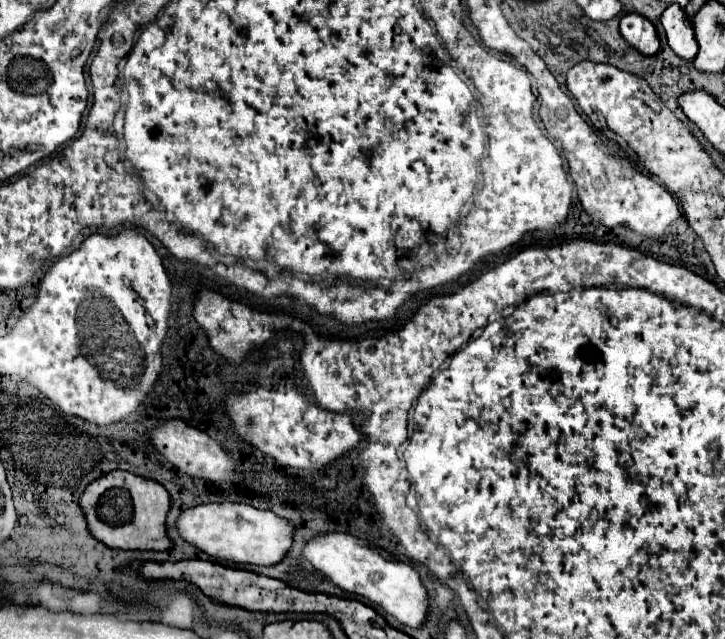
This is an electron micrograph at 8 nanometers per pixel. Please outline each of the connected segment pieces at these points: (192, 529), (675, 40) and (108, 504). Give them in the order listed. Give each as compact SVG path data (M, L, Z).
M204 504L188 508L180 514L176 528L180 536L192 546L200 548L216 560L228 560L234 564L278 564L292 546L292 524L278 518L270 510L258 510L248 504Z
M672 4L664 10L660 20L674 54L678 54L682 60L692 60L698 52L698 42L686 12L678 4Z
M114 470L94 480L80 496L80 508L88 522L90 534L108 548L120 550L168 550L166 514L170 510L170 496L166 488L154 480L136 476L132 472Z

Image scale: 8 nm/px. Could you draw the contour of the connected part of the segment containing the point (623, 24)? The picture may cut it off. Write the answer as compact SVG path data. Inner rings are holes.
M636 12L626 14L620 20L620 34L642 56L654 56L660 48L654 24Z

